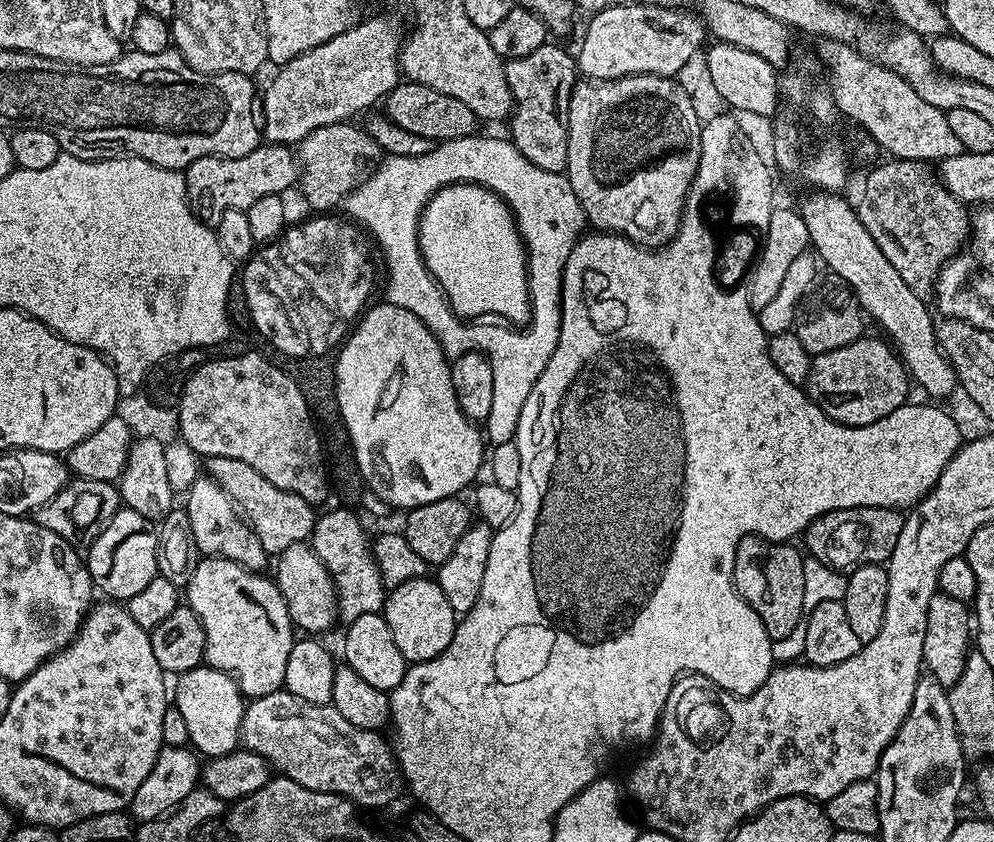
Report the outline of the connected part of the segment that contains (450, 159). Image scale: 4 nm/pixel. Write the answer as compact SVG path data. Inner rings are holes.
M480 139L442 140L433 149L431 155L427 156L389 155L383 162L375 165L371 175L365 178L359 186L353 188L351 196L346 201L346 208L352 211L351 219L363 225L369 237L376 236L381 250L384 251L385 262L392 267L391 304L408 308L410 314L414 314L436 335L449 357L461 356L466 350L479 348L486 350L488 359L492 361L492 369L496 371L496 397L493 404L490 405L490 414L486 421L486 427L488 427L488 432L486 428L486 440L489 445L495 446L514 439L514 430L518 426L522 405L526 403L526 394L529 388L534 386L536 377L544 369L544 365L550 362L552 345L560 333L560 273L562 261L568 257L569 247L578 239L578 231L576 232L578 205L574 190L568 187L568 181L562 178L561 173L544 172L542 166L529 164L528 159L522 156L519 150L512 147L511 139Z

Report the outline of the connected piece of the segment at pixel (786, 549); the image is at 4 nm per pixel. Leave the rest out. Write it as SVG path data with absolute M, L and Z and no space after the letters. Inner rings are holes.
M753 534L742 537L736 548L735 579L739 591L750 597L751 606L758 618L762 618L762 626L766 626L772 641L786 638L790 630L801 627L806 616L802 606L802 594L806 594L805 557L800 556L796 546L792 542L775 544L772 540L763 540L759 534Z

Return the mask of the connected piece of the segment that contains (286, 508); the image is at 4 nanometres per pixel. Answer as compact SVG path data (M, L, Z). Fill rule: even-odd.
M207 457L206 472L220 483L222 490L226 490L228 497L250 521L254 534L258 534L258 542L262 542L270 554L279 554L286 550L286 546L305 543L311 537L318 512L313 505L298 498L298 494L290 494L290 490L278 490L274 482L266 482L258 470L246 466L246 462L238 462L238 458Z

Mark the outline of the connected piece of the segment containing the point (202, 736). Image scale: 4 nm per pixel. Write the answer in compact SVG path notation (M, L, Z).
M201 666L179 673L175 680L174 706L186 722L188 744L204 758L235 752L240 744L240 727L246 707L246 697L236 679L217 668Z

